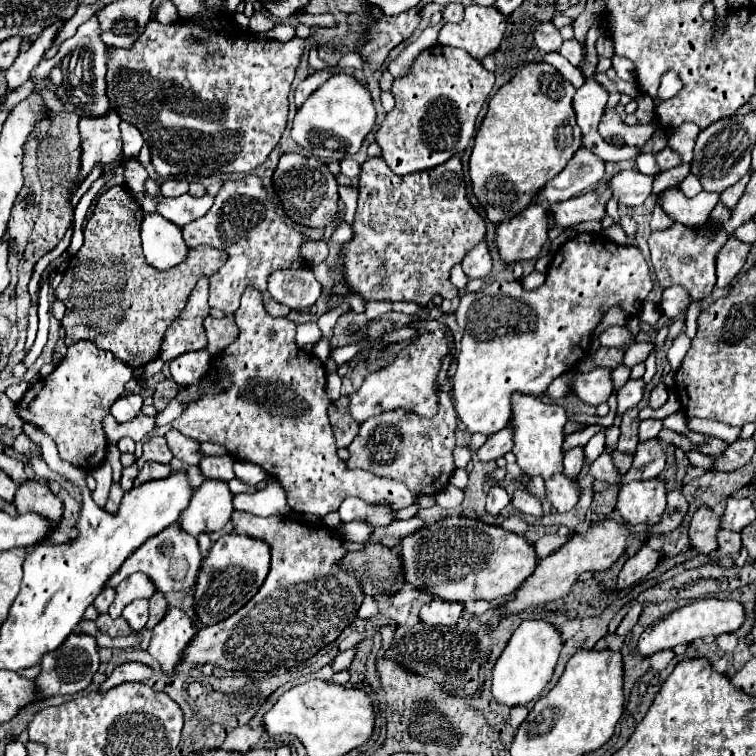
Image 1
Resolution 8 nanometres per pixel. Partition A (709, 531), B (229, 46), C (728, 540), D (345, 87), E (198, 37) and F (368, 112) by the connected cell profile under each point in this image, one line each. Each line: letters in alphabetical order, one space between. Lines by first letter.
A
B E
C
D F

